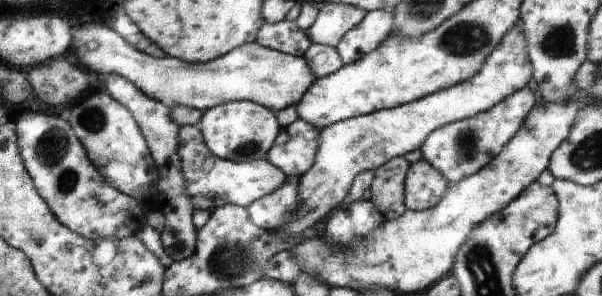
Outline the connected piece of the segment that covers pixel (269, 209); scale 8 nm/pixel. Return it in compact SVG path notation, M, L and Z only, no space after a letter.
M290 180L280 190L257 199L246 208L250 221L263 230L280 229L300 208L299 194L300 189L297 187L297 182Z

